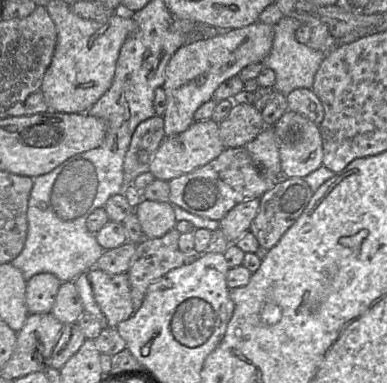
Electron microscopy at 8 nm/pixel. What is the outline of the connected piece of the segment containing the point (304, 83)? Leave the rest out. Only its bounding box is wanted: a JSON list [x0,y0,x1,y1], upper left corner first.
[262,17,328,95]

